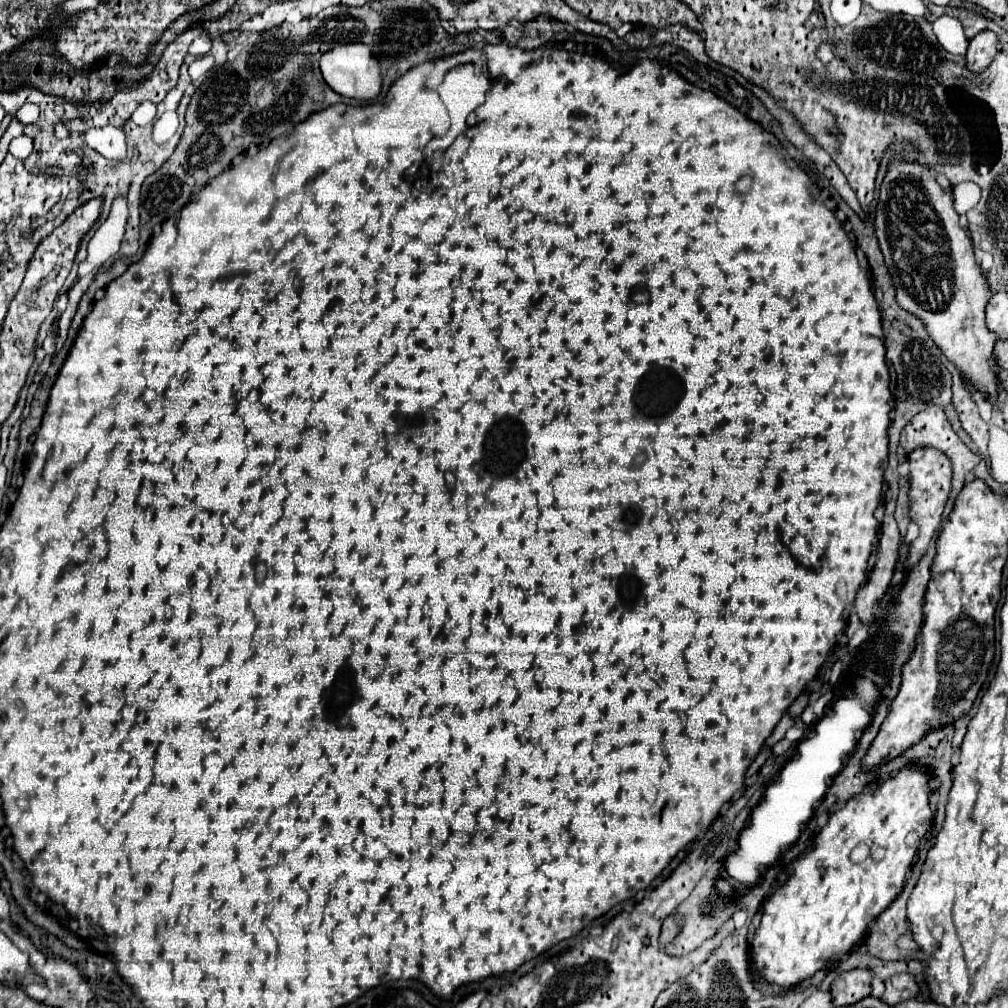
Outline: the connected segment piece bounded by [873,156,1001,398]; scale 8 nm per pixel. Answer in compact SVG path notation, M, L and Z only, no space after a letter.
M895 156L889 162L887 174L879 188L873 226L881 252L885 256L885 264L897 290L897 304L925 324L927 334L935 340L937 348L949 358L949 362L961 372L961 376L975 394L995 398L1001 392L993 354L997 334L991 332L985 324L985 306L991 298L991 288L983 268L975 260L973 240L969 232L961 228L959 220L961 216L953 208L953 192L941 190L931 168L927 168L925 164L909 162L901 156Z

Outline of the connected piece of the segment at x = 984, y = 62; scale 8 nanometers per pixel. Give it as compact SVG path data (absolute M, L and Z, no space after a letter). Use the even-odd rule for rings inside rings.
M983 30L979 32L971 42L969 42L969 50L965 54L967 58L967 66L973 72L981 72L985 70L993 58L997 56L997 46L999 46L999 36L993 34L991 30Z

